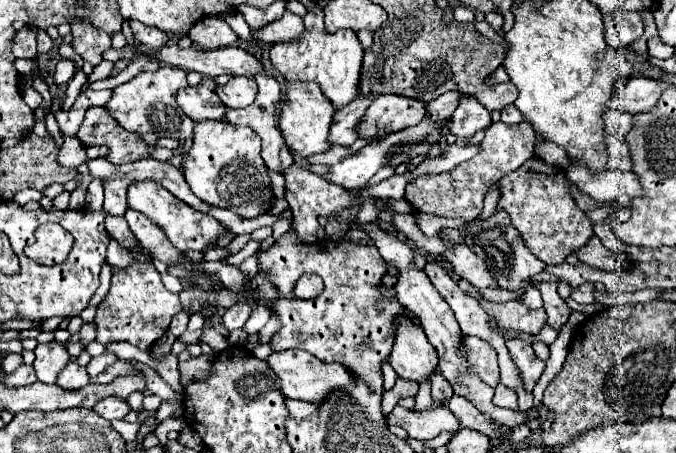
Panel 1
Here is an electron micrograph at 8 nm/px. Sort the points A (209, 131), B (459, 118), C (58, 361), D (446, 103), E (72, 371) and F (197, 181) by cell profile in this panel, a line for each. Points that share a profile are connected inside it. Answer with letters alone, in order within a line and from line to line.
A F
B
C
D
E

